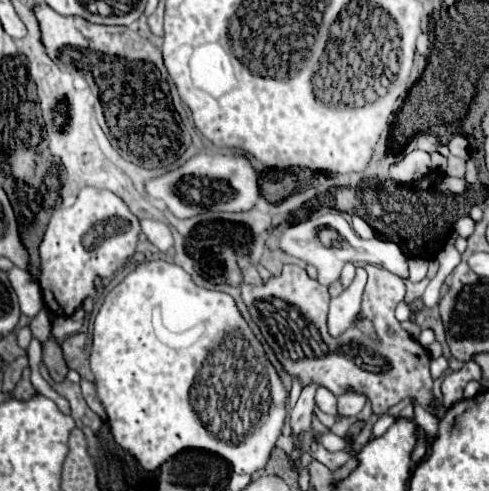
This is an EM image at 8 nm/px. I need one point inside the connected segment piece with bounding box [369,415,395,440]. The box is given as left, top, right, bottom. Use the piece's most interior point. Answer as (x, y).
(384, 422)

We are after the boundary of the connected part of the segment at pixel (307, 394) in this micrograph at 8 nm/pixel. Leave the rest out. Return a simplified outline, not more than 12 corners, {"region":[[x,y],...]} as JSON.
{"region":[[316,384],[302,386],[290,410],[294,434],[310,430]]}

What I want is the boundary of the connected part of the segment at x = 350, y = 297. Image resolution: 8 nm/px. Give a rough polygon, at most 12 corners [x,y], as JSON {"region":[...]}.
{"region":[[366,270],[330,300],[328,334],[342,336],[354,322]]}

